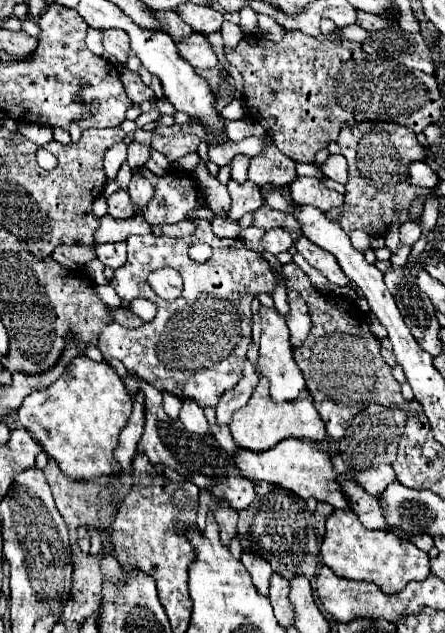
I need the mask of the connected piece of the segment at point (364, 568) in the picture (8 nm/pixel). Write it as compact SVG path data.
M335 510L327 518L327 532L321 542L321 558L337 576L373 582L385 594L395 594L403 590L407 582L429 576L429 556L423 550L393 532L365 528L353 510Z

